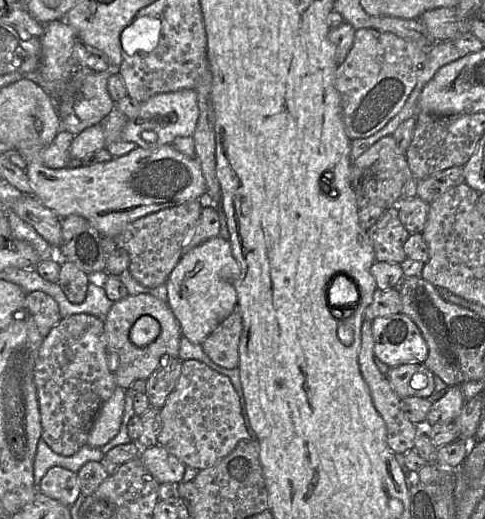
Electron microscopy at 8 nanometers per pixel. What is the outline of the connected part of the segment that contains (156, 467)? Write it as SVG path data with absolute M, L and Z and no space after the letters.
M156 444L141 449L139 458L159 484L178 484L182 481L186 466L164 447Z

